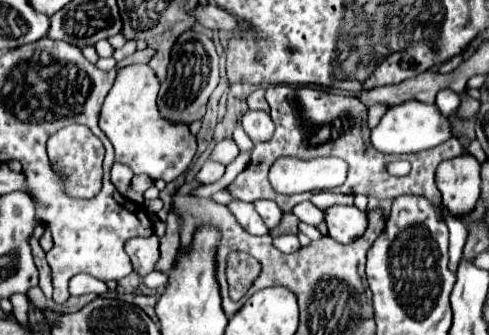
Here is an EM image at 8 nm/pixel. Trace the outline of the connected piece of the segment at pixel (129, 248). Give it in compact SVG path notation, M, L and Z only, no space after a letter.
M153 232L149 238L129 238L129 242L125 242L125 252L129 252L133 270L145 276L153 272L159 258L159 236Z

